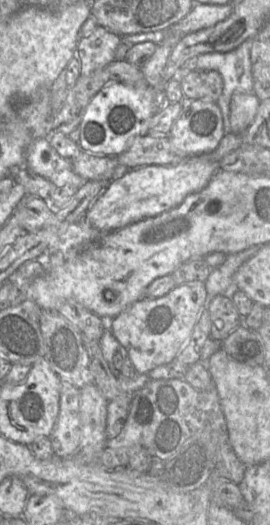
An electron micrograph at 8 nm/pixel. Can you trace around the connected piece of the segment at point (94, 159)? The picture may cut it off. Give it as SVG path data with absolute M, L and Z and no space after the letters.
M80 152L71 163L74 172L86 180L111 181L129 170L120 165L115 156L105 154Z

